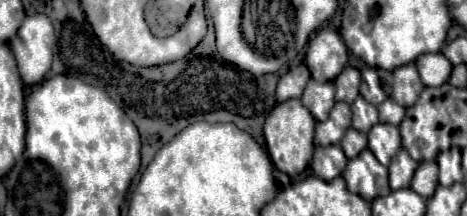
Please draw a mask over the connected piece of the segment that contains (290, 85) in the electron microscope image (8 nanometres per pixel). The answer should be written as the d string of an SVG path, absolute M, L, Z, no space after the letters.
M296 64L292 66L280 80L278 80L278 88L276 88L276 100L284 102L290 98L300 98L304 92L304 86L308 82L310 74L308 68L304 64Z

